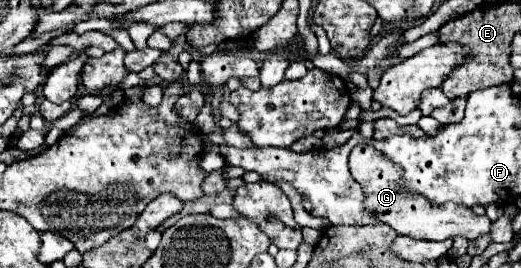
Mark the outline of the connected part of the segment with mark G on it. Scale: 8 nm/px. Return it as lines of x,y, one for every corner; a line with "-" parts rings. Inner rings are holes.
369,144
355,146
351,150
349,166
353,178
361,184
365,192
365,210
383,224
389,224
401,236
411,236
419,240
447,240
463,236
467,240
475,240
483,234
489,234
491,230
491,220
487,216
477,216
471,208
465,208
463,204
437,204
429,202
417,192
411,194
403,184
403,168

